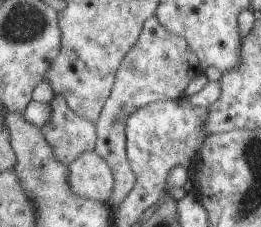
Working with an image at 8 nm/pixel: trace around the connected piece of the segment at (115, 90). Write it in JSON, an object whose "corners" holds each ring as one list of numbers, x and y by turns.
{"corners":[[150,16,144,20,144,26,138,34,136,44,122,56,116,78,112,84,112,90,104,102,104,108,96,120,96,148,94,154,98,154,110,168,114,176,114,190,110,196,110,208,112,204,124,200,124,196,130,192,134,184,134,174,126,160,126,120,136,110,154,104,154,102,172,102,180,100,180,92,196,78,202,70,198,66,196,54,190,50,188,42,182,36,176,36,168,32,156,16]]}

